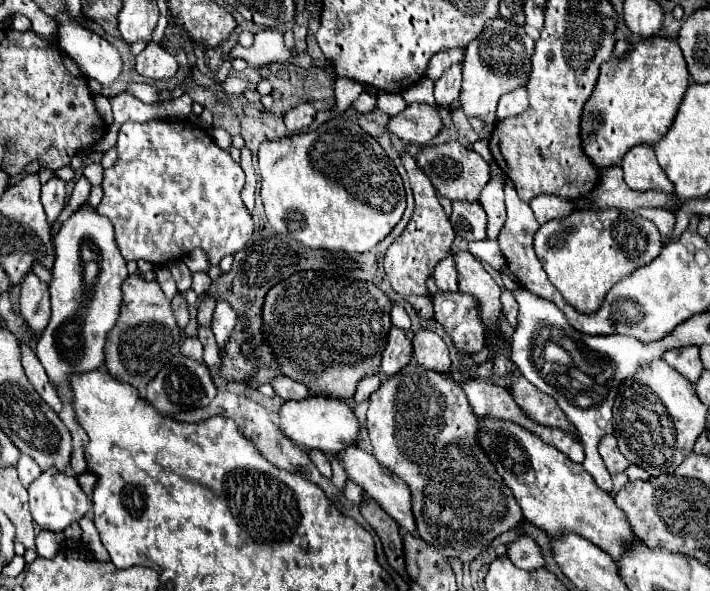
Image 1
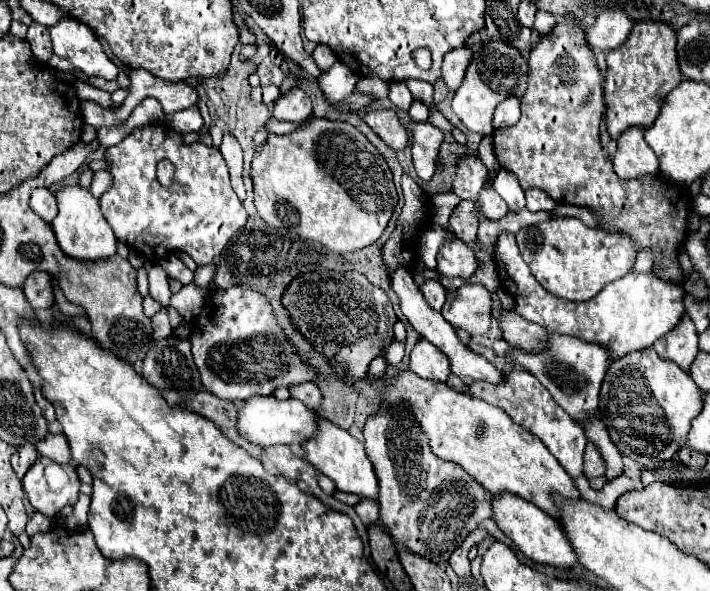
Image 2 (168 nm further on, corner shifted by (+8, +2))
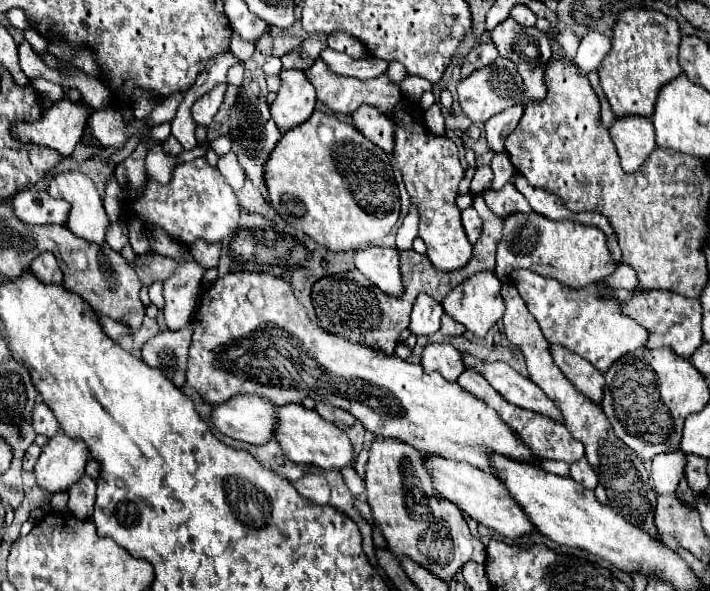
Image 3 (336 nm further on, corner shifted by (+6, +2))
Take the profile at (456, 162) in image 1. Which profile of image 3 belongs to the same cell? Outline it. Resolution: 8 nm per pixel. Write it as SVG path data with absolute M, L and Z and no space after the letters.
M479 166L473 180L471 180L471 186L469 186L469 194L477 194L481 192L483 188L487 188L491 184L491 168L489 166Z

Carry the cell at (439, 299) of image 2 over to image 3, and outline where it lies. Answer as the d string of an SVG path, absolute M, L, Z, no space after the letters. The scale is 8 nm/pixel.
M419 294L415 304L413 304L409 332L417 334L417 336L435 334L439 330L441 316L443 316L441 302L437 302L435 298L431 298L427 294Z

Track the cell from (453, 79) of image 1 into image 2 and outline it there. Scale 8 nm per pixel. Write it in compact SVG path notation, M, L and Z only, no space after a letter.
M457 48L457 50L451 50L445 60L443 60L443 74L441 78L445 80L445 84L449 86L449 90L457 90L459 84L463 82L463 76L465 76L465 70L469 66L473 58L473 48Z

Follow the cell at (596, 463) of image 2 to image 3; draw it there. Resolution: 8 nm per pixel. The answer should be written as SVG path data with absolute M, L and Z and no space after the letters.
M581 458L579 462L571 464L571 478L575 482L579 482L581 486L585 486L587 490L595 490L597 486L597 474L593 470L593 466L587 462L587 458Z

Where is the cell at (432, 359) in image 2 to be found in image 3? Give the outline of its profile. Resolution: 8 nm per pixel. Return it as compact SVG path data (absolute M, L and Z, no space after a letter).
M449 344L425 346L421 356L421 366L427 372L439 372L447 380L457 380L457 376L465 370L459 350L455 350Z

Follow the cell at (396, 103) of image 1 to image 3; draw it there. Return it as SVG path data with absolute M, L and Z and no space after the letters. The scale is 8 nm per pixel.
M434 103L424 115L425 125L435 135L445 134L445 118L442 109Z

